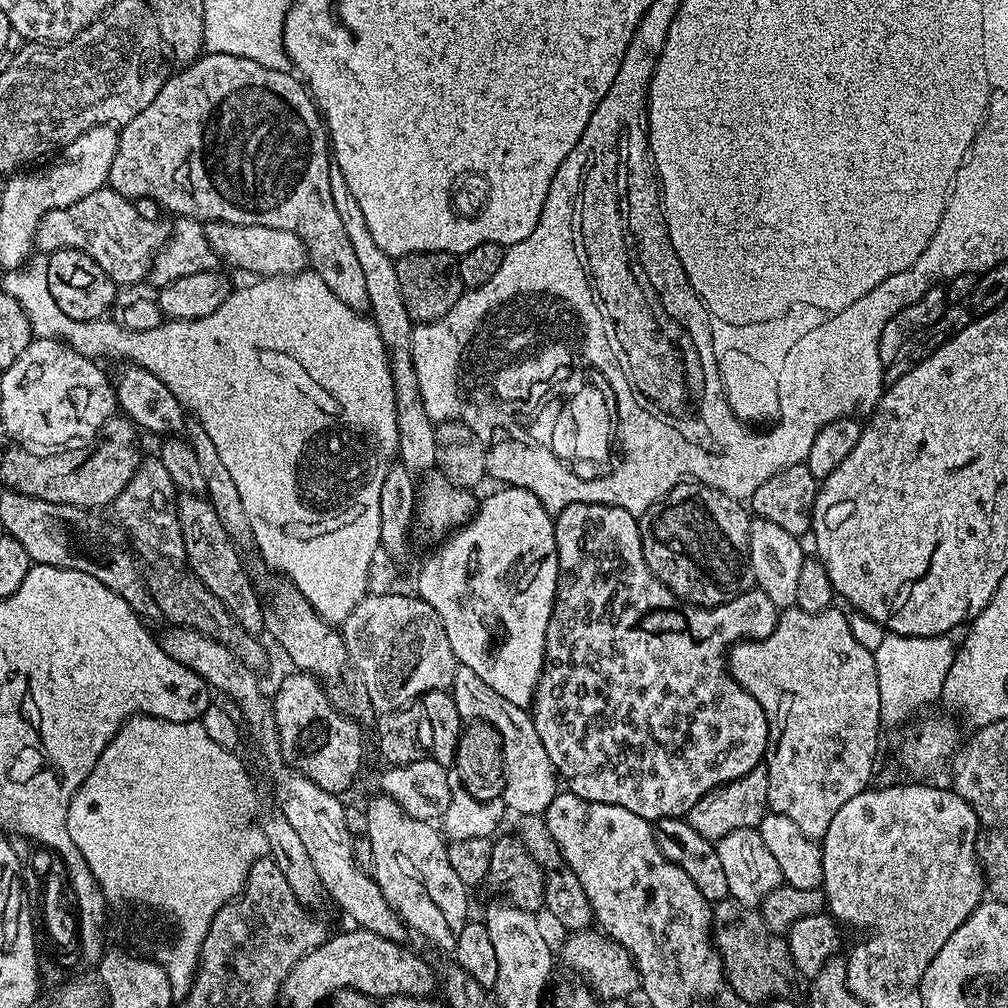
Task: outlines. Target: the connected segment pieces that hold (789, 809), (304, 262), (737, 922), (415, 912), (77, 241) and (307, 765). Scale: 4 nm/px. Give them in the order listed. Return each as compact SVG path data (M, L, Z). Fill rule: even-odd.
M795 606L783 609L776 617L776 629L764 640L745 640L737 643L729 651L726 657L726 667L732 677L762 706L762 710L768 719L768 751L766 763L768 766L768 777L770 778L770 790L768 791L769 809L798 825L798 830L806 834L811 840L819 841L826 834L834 814L838 814L839 808L845 802L850 802L854 794L865 791L873 783L872 767L875 766L876 747L880 744L880 699L878 698L878 670L874 666L872 657L873 649L868 648L852 633L852 624L833 606L825 612L807 612Z
M209 220L204 224L206 242L214 254L232 268L241 268L244 272L253 272L253 277L295 276L297 272L309 267L308 251L296 234L290 230L274 230L270 226L253 224L224 224L220 220Z
M731 898L715 901L712 908L712 943L724 963L724 979L738 998L760 1006L769 1000L782 1000L793 995L792 987L798 981L798 973L788 941L783 935L769 932L762 926L759 911L753 905Z
M376 794L369 802L366 827L374 850L371 875L388 905L411 931L413 928L440 948L455 949L456 935L469 919L470 892L450 866L448 844L441 829L435 823L406 814L398 802L383 794Z
M111 186L86 194L82 202L69 208L50 210L38 222L35 247L41 253L51 254L60 248L76 248L85 252L108 277L117 284L136 284L147 277L152 258L168 238L169 229L156 220L147 220L137 205L125 196L118 195Z
M299 670L289 673L276 696L271 697L280 753L291 768L322 786L322 790L344 794L359 774L360 759L364 756L361 725L333 706L316 677Z

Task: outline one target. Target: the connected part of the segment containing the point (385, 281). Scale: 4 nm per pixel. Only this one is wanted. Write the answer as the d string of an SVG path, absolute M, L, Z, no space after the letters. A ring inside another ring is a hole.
M333 166L330 170L330 194L334 194L334 206L338 206L338 218L342 218L342 226L346 226L346 238L350 238L354 246L354 255L362 265L362 274L366 277L366 294L370 318L376 324L378 334L384 343L388 358L388 367L392 370L392 389L396 395L396 434L398 437L398 460L414 474L424 474L437 465L436 429L433 420L427 416L420 396L420 383L416 367L412 361L412 329L414 322L406 310L406 302L402 302L402 290L398 286L398 270L396 260L379 249L378 242L370 238L370 228L366 226L366 218L362 218L362 210L358 210L358 202L354 202L354 194L346 186L346 178L342 178L339 170Z

